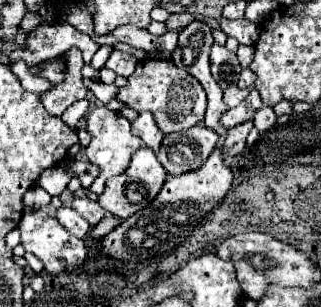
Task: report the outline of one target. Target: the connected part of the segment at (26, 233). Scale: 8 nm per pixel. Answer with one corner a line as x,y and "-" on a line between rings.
41,209
25,211
19,221
19,231
21,231
21,245
25,247
25,251
33,253
43,263
43,269
49,275
59,275
67,267
81,265
87,259
87,239
71,235
55,217
49,217

